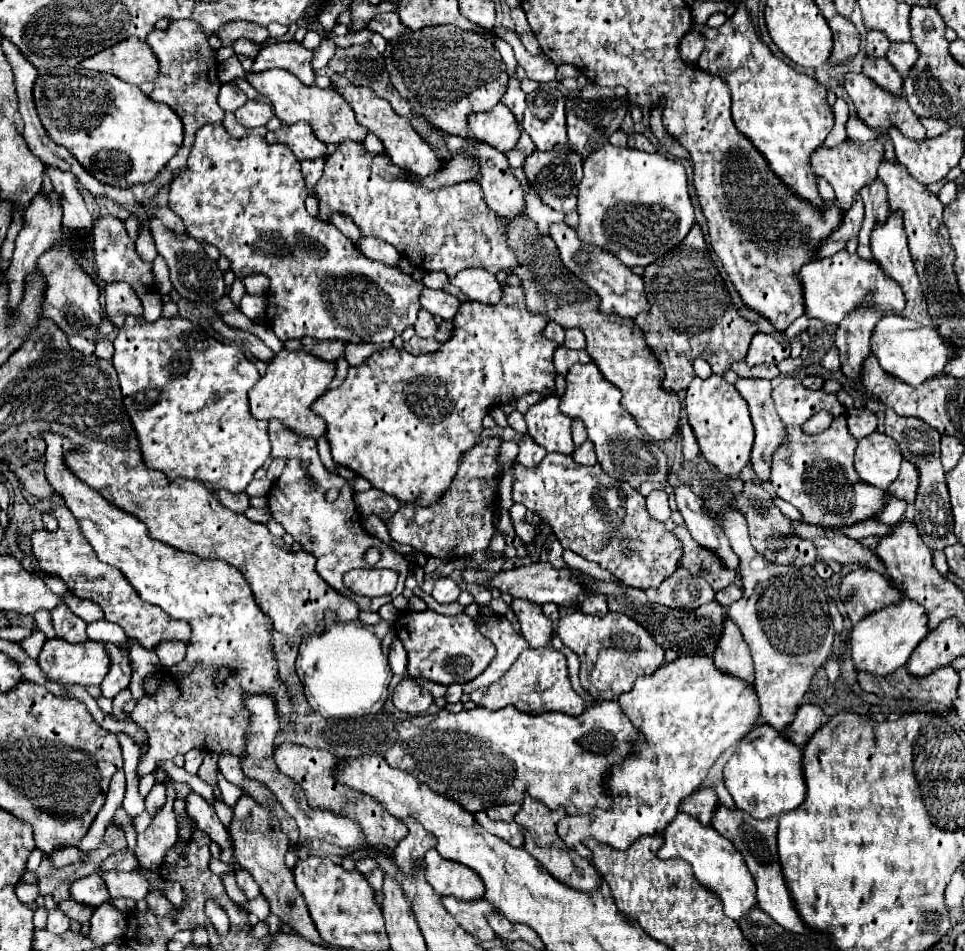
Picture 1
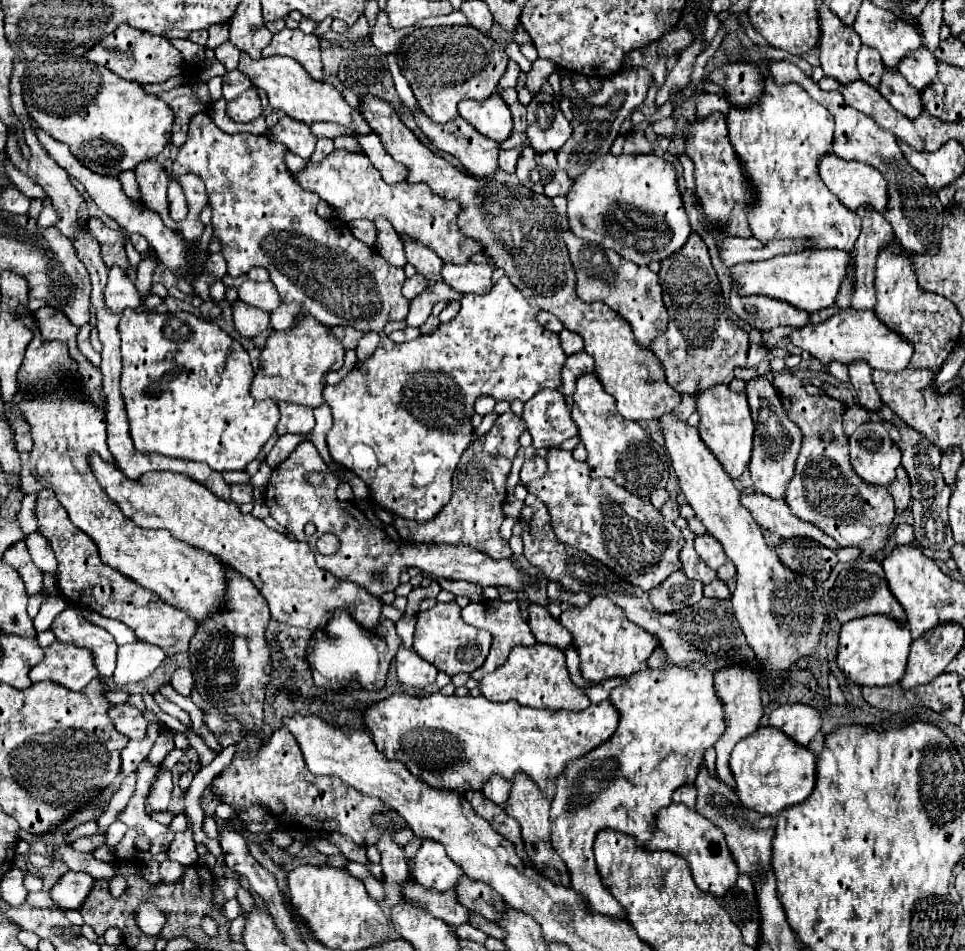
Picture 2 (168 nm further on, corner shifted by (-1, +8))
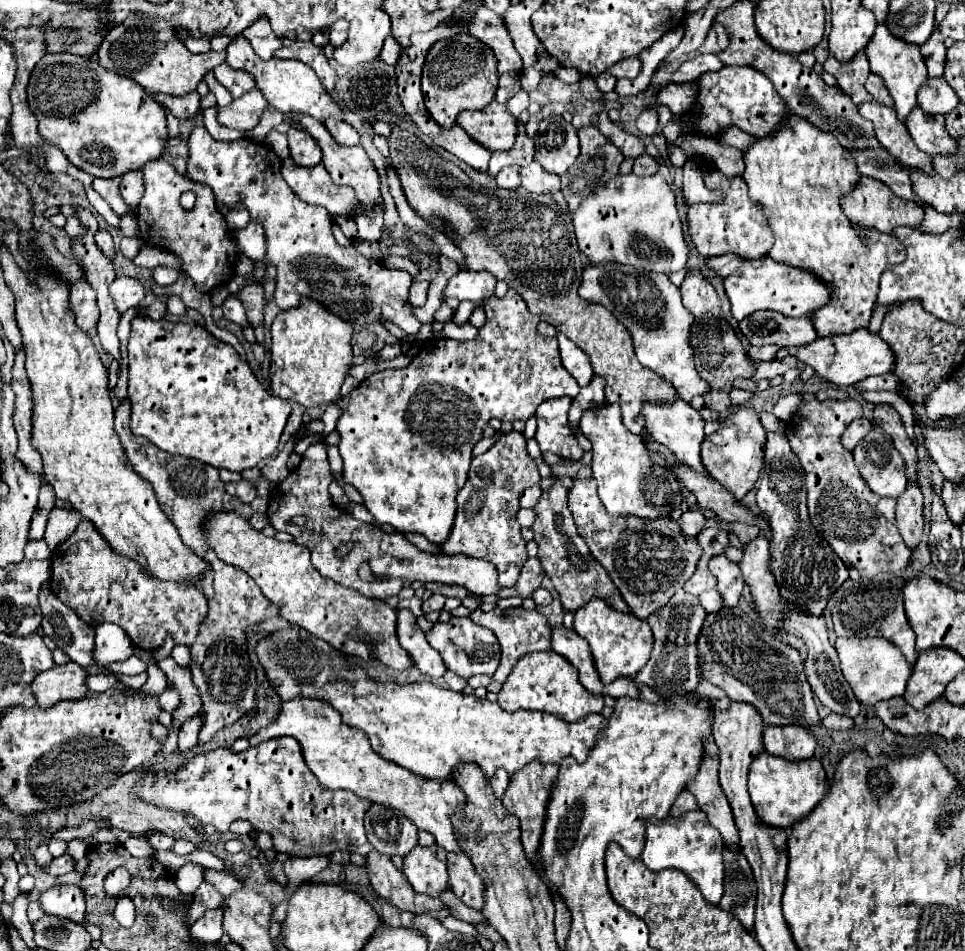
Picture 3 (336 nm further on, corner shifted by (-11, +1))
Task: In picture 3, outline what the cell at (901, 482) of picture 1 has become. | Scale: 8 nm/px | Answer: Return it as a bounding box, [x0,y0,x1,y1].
[896,483,924,549]

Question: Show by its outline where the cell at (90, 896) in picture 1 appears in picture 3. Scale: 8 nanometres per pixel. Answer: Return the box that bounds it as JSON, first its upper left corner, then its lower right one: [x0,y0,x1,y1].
[38,885,86,923]

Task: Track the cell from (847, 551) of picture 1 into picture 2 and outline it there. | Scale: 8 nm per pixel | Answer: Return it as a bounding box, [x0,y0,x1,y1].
[742,492,840,550]

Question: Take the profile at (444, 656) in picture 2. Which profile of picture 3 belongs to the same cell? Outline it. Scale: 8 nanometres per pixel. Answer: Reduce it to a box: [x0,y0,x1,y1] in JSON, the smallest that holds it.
[426,617,500,679]

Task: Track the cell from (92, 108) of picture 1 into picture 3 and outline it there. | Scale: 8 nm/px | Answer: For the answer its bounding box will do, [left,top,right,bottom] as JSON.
[28,53,168,177]

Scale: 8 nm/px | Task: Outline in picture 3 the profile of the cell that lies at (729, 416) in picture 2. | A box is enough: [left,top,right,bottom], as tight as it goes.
[702,407,766,501]

